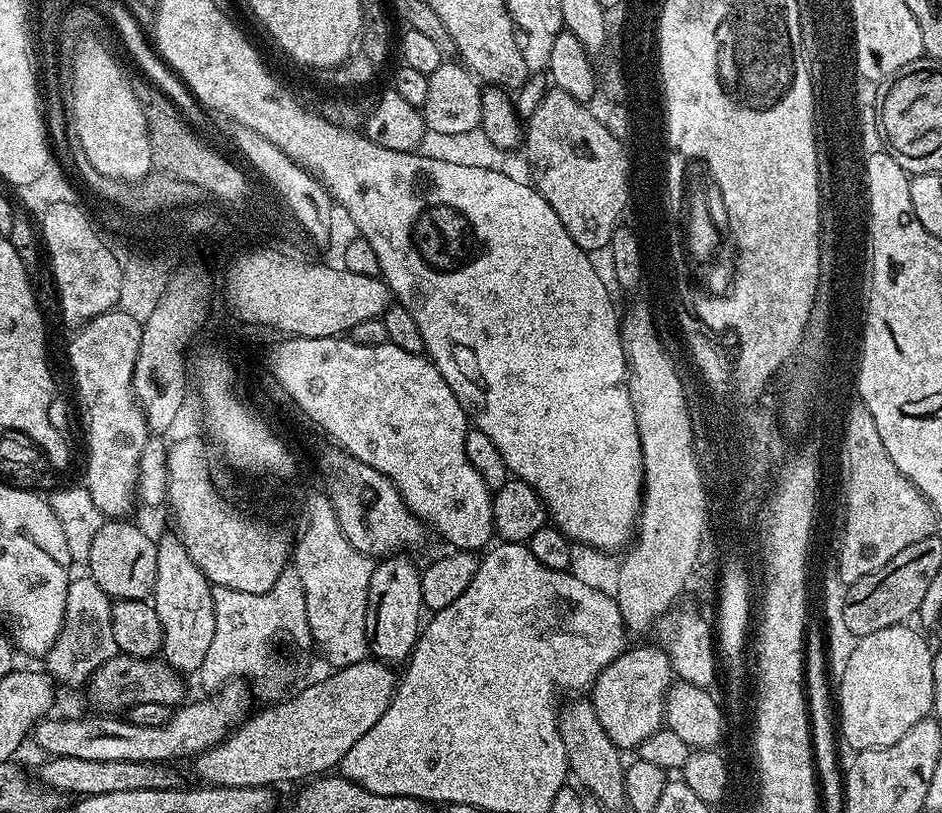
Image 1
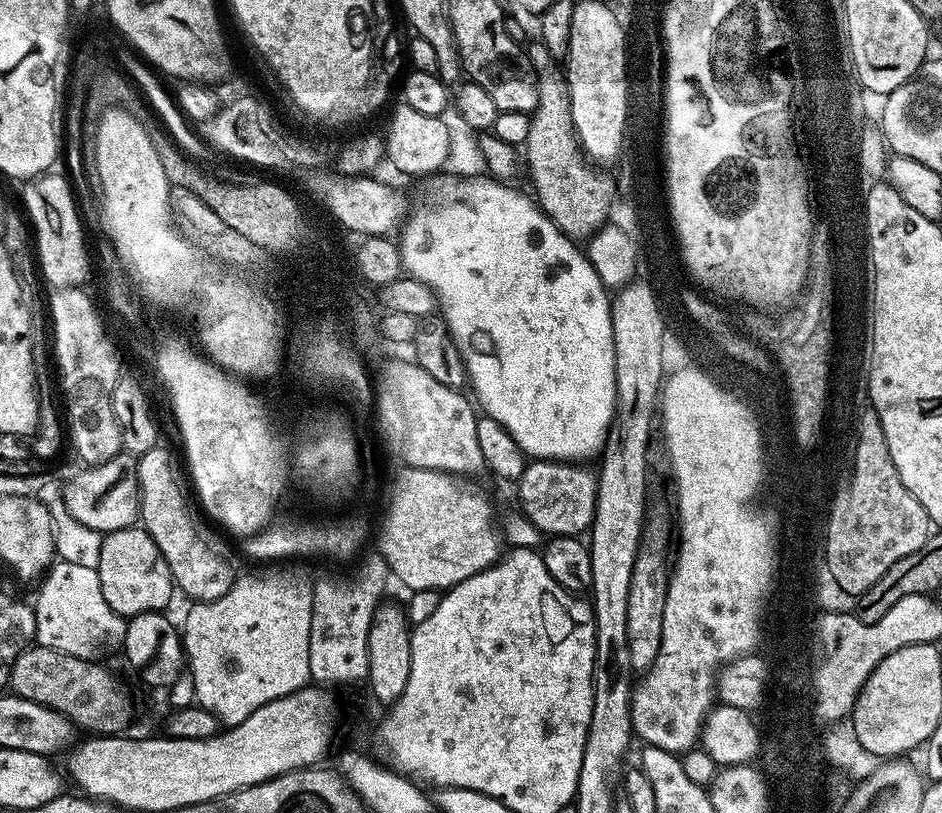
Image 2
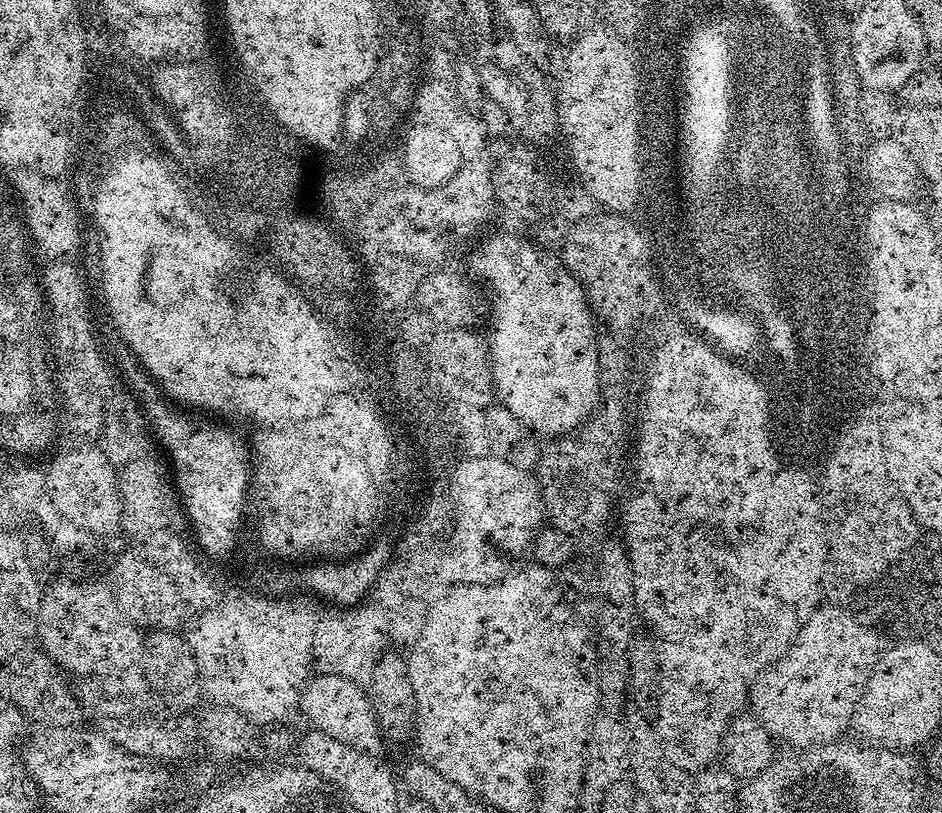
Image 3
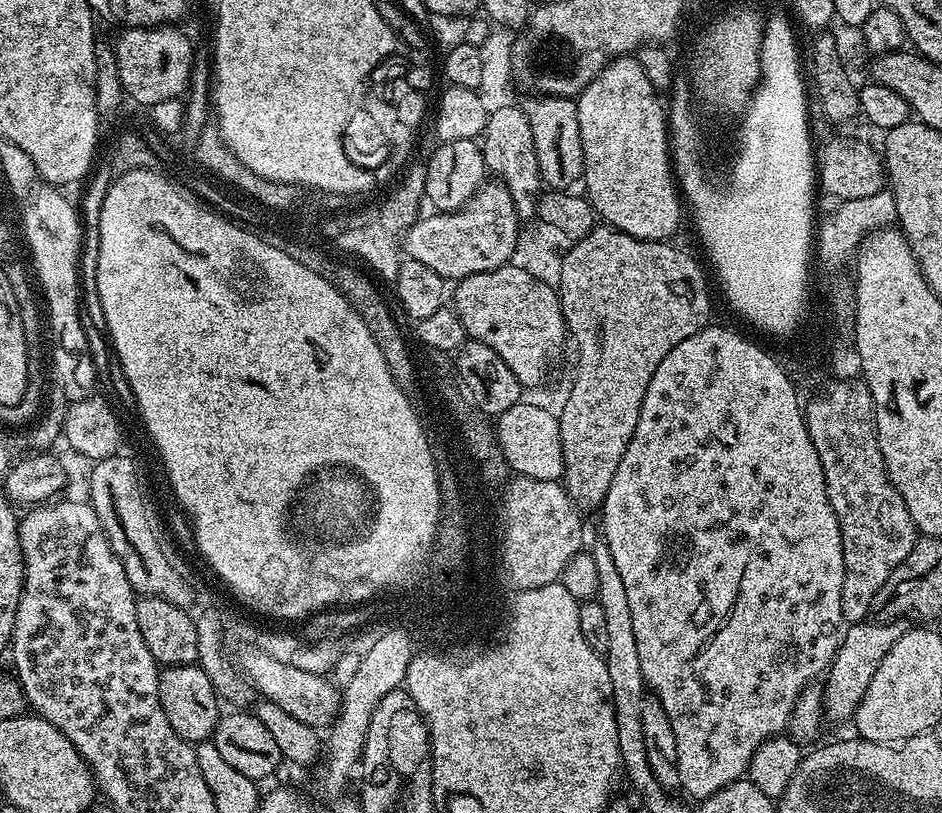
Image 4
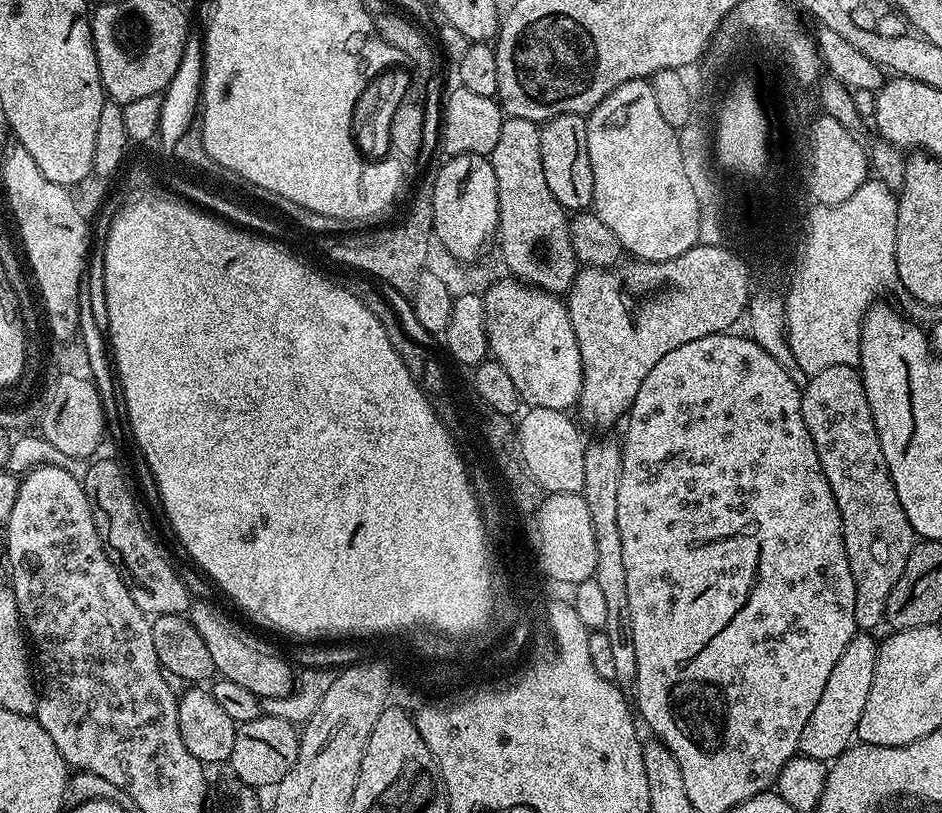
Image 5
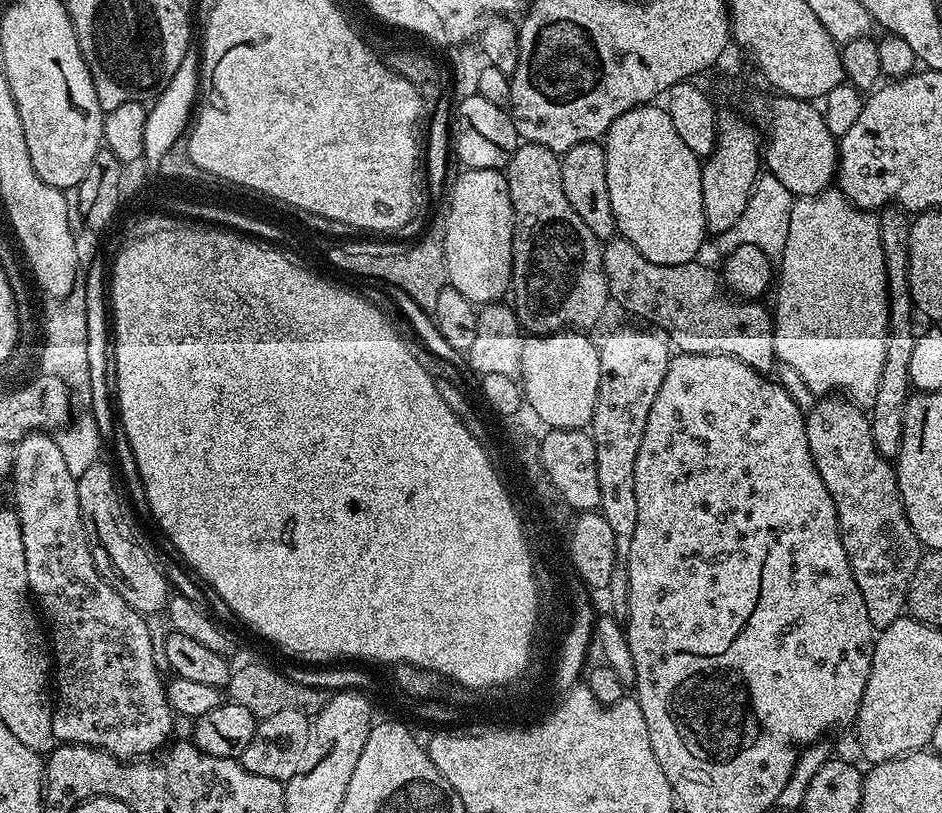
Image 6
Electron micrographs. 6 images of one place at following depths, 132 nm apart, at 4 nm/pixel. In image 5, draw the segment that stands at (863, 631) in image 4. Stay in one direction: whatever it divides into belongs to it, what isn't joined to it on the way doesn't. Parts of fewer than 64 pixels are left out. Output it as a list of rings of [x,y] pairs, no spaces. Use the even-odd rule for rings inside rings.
[[[858,632],[842,652],[818,705],[814,706],[809,721],[802,728],[797,748],[801,755],[821,762],[832,762],[839,759],[841,753],[851,745],[862,718],[863,707],[866,706],[867,695],[870,694],[870,682],[874,680],[879,643],[871,636],[873,635],[868,632]]]

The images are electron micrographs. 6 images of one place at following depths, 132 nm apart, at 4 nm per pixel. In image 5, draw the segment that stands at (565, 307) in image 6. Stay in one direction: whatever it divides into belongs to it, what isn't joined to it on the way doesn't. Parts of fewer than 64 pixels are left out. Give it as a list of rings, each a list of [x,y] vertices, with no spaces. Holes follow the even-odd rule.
[[[507,117],[490,159],[494,178],[498,178],[499,259],[515,279],[543,292],[567,293],[576,281],[578,261],[572,245],[569,213],[550,194],[550,186],[546,186],[538,125],[526,118]]]

